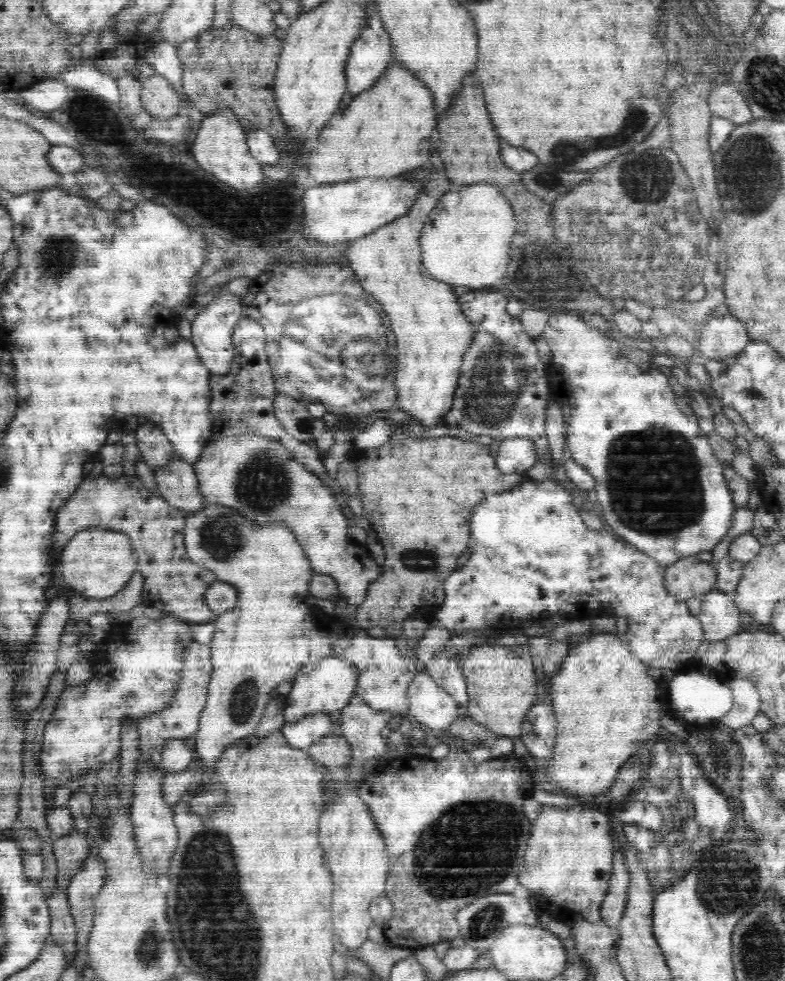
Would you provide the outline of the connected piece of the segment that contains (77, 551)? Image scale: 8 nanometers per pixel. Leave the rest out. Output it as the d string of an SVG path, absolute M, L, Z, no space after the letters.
M89 527L70 538L62 549L60 575L64 583L74 588L74 594L86 600L104 600L116 596L137 572L137 555L134 554L130 538L119 531Z

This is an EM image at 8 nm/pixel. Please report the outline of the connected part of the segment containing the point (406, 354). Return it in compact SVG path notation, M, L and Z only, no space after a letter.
M430 193L420 194L416 204L412 206L410 212L393 220L392 223L385 224L374 230L362 239L355 240L344 252L341 261L350 265L354 270L358 282L366 288L370 296L374 296L386 310L392 330L396 334L396 347L398 347L398 372L396 372L396 384L394 384L395 394L398 396L398 404L404 412L412 414L418 418L426 428L432 428L438 418L442 418L450 410L450 402L454 398L454 390L457 389L461 375L461 362L466 350L475 336L475 328L468 321L466 315L458 312L458 300L452 294L452 288L448 284L442 284L434 280L432 275L416 274L422 270L422 259L419 258L419 236L422 228L435 207L437 201Z

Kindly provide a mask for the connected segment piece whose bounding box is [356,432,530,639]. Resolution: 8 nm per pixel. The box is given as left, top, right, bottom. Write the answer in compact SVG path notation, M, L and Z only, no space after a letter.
M402 434L391 435L390 442L380 448L358 449L356 452L358 486L364 512L372 522L374 530L386 552L385 572L368 588L365 599L357 605L358 624L376 624L386 631L386 637L400 638L405 620L412 618L420 606L439 606L445 599L446 577L457 570L459 557L467 552L470 540L468 514L474 504L478 504L488 494L504 492L516 488L517 484L528 482L524 473L504 473L497 468L496 458L474 442L464 442L458 438L426 438L412 440Z

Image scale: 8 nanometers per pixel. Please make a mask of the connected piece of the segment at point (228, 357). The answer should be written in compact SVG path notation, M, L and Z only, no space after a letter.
M226 285L221 286L220 294L207 305L201 307L196 318L191 322L191 340L197 349L200 360L212 375L226 375L233 363L235 348L232 344L232 332L243 318L240 297L230 294Z

